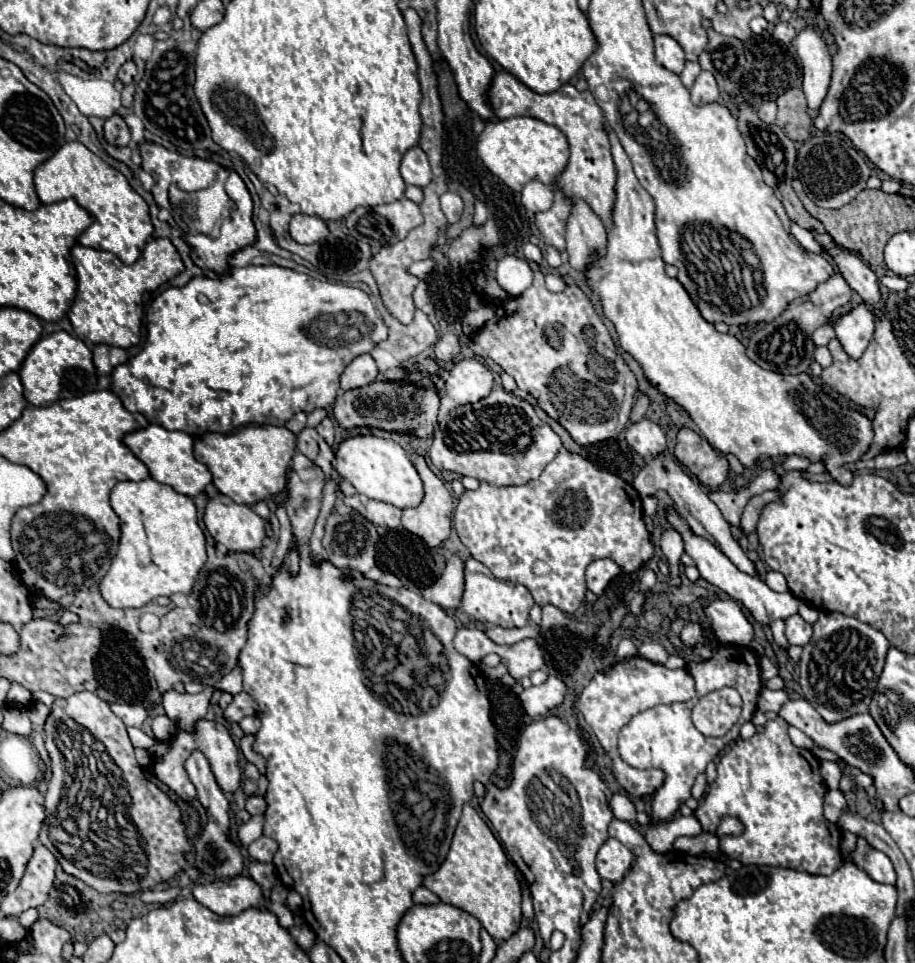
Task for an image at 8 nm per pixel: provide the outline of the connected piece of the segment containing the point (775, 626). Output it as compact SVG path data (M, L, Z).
M774 620L774 622L770 624L770 628L772 628L774 641L781 647L787 649L789 644L784 632L784 622L782 622L782 620Z

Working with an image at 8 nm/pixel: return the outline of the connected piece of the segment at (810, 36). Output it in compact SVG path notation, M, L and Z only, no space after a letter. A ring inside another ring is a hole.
M804 24L800 28L794 46L802 60L802 70L804 70L802 90L806 94L808 108L812 112L818 112L830 86L832 52L828 44L822 40L822 36L810 24Z

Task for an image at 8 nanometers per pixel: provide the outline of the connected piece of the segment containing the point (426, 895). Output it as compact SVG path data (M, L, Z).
M420 886L420 888L414 892L414 902L416 902L416 904L438 904L440 898L438 898L434 892L430 892L428 888Z

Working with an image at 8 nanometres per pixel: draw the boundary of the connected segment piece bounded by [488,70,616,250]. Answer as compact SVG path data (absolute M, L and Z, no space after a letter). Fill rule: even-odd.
M502 70L492 76L490 88L488 88L488 104L492 106L494 114L498 118L512 118L512 116L534 116L538 120L544 120L546 124L558 126L570 144L570 160L560 176L560 190L554 192L554 206L546 212L536 214L536 226L540 234L544 236L546 244L556 246L558 250L564 250L564 226L570 214L568 198L584 198L590 208L600 216L600 220L610 226L612 206L614 206L614 182L616 182L616 168L610 154L610 142L604 132L604 114L592 94L588 90L580 92L572 84L564 84L560 90L550 94L536 94L530 88L526 88L516 76Z

